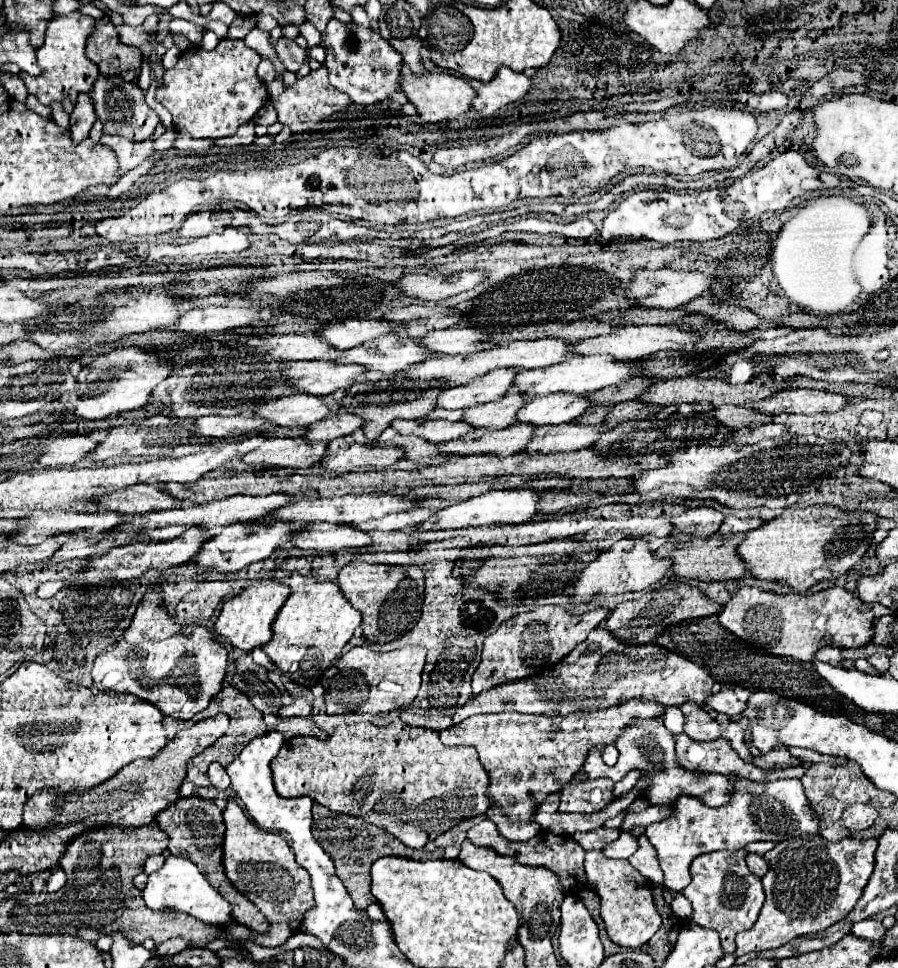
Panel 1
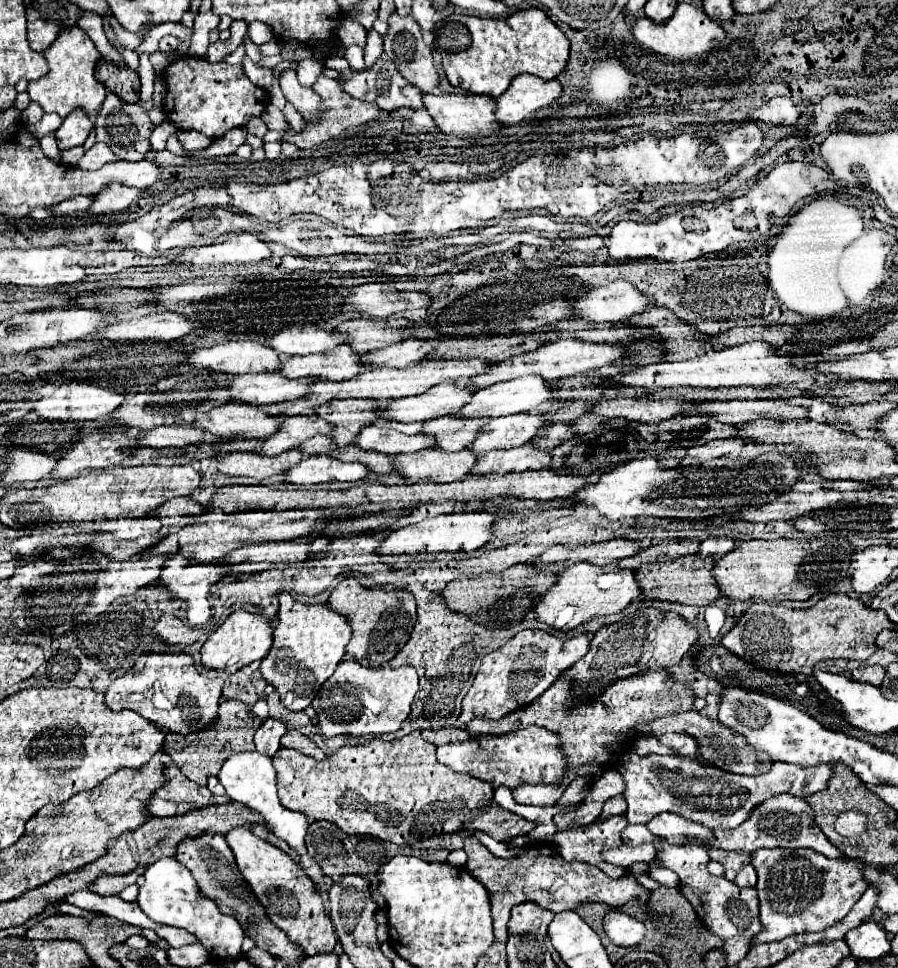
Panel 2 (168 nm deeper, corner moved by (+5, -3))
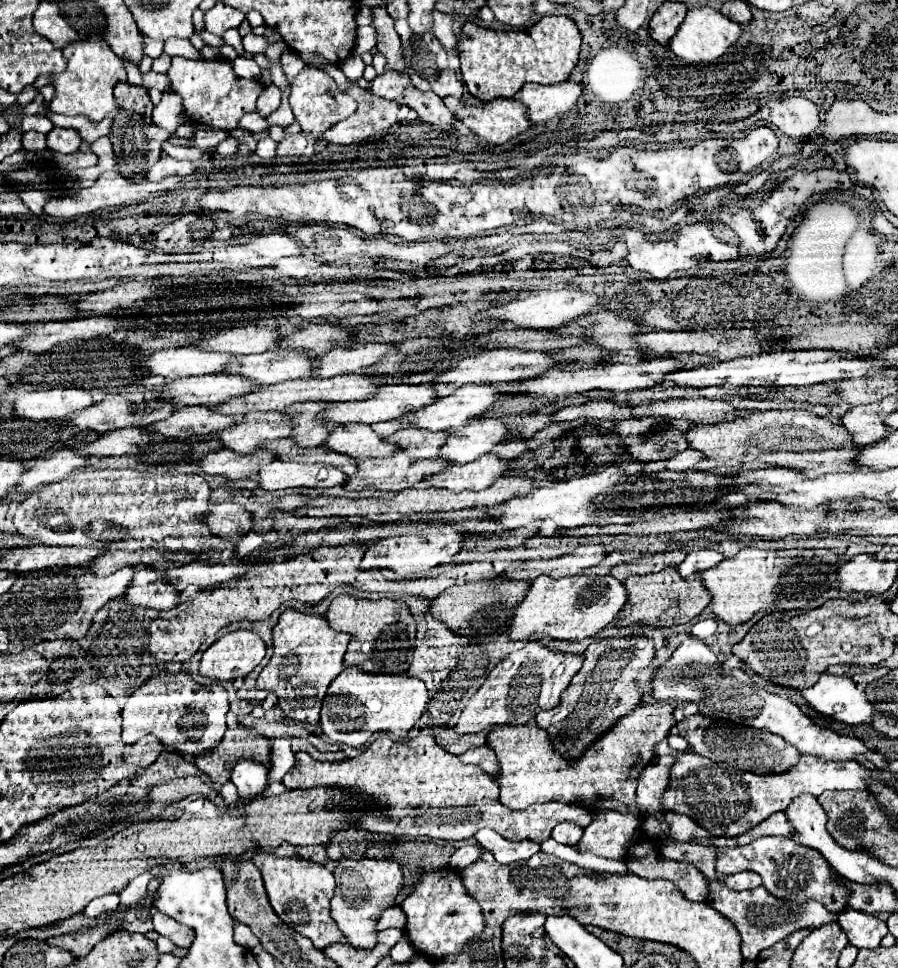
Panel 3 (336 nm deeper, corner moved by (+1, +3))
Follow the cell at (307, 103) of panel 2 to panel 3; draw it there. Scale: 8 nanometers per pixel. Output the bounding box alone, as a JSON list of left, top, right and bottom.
[290,67,356,143]

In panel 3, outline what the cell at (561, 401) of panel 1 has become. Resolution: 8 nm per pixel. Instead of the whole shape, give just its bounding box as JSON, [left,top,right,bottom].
[438,419,508,465]

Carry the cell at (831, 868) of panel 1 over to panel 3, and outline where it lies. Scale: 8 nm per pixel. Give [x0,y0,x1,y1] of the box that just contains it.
[716,837,850,913]

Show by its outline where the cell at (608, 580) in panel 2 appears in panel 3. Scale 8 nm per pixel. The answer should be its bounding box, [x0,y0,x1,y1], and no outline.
[508,575,628,641]

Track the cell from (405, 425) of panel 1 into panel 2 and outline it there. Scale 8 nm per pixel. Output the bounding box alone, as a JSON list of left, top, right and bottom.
[354,425,436,455]

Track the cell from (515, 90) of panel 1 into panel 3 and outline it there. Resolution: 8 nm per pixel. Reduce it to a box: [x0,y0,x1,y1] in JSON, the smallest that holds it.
[516,81,582,123]

